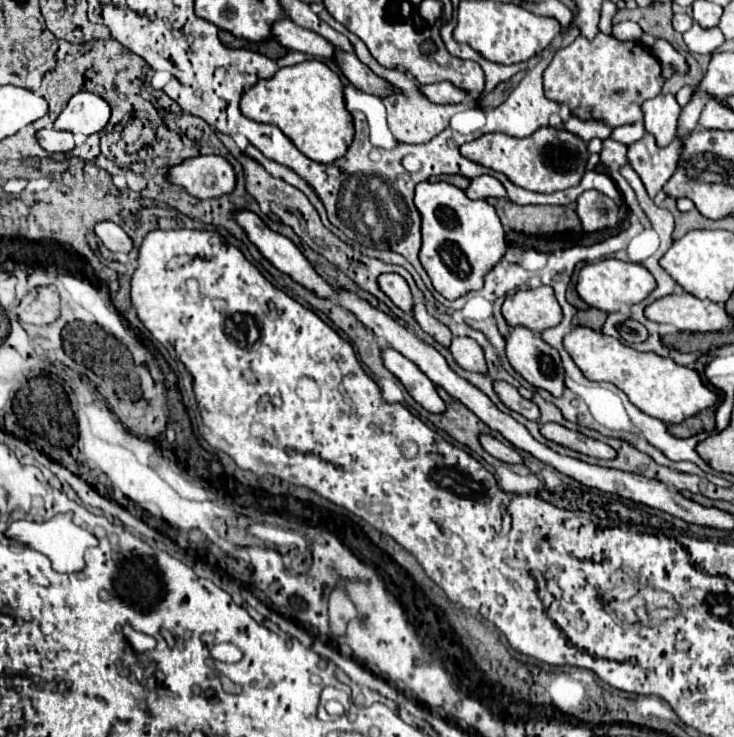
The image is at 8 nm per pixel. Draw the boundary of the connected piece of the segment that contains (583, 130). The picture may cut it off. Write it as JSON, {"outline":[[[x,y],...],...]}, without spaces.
{"outline":[[[570,114],[570,118],[562,124],[562,130],[572,132],[584,142],[590,142],[592,138],[610,138],[612,128],[606,128],[606,124],[598,124],[598,120],[578,120],[578,116]]]}

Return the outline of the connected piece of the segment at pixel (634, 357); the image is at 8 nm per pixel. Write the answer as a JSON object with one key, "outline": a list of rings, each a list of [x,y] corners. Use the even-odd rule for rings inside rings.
{"outline":[[[576,326],[568,336],[564,336],[564,348],[588,380],[612,382],[630,398],[634,406],[666,424],[678,424],[684,418],[694,416],[696,412],[718,402],[716,392],[704,386],[704,382],[692,368],[678,366],[672,360],[660,358],[652,352],[638,352],[622,344],[618,338],[604,336],[602,332]]]}

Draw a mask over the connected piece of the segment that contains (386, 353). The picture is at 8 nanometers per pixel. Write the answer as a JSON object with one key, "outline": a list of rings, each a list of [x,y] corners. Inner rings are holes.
{"outline":[[[390,346],[382,348],[382,358],[384,358],[384,366],[404,384],[408,394],[424,410],[428,410],[430,414],[438,414],[438,416],[442,416],[442,412],[446,412],[446,404],[438,396],[436,386],[430,384],[430,380],[426,380],[426,376],[422,376],[422,370],[412,360],[404,358],[400,352],[396,352]]]}

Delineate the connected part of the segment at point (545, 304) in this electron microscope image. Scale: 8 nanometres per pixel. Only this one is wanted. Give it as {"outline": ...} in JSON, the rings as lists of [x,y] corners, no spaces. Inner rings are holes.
{"outline":[[[550,286],[520,290],[512,296],[506,296],[502,304],[502,316],[508,326],[524,326],[540,334],[546,328],[558,326],[562,320],[562,310],[554,298]]]}

